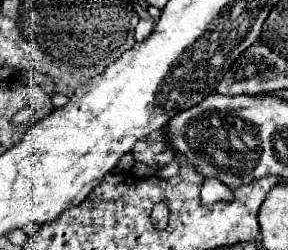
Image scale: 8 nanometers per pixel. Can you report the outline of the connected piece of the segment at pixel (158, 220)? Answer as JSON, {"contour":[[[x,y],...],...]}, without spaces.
{"contour":[[[158,204],[156,210],[152,210],[152,220],[154,220],[154,224],[158,224],[156,228],[166,228],[164,224],[168,224],[168,208]]]}

